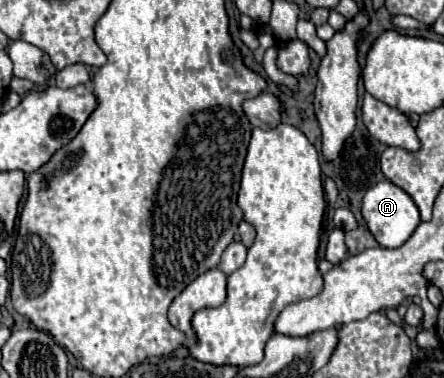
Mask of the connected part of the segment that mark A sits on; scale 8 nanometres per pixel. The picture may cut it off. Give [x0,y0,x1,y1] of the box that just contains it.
[362,179,420,247]

